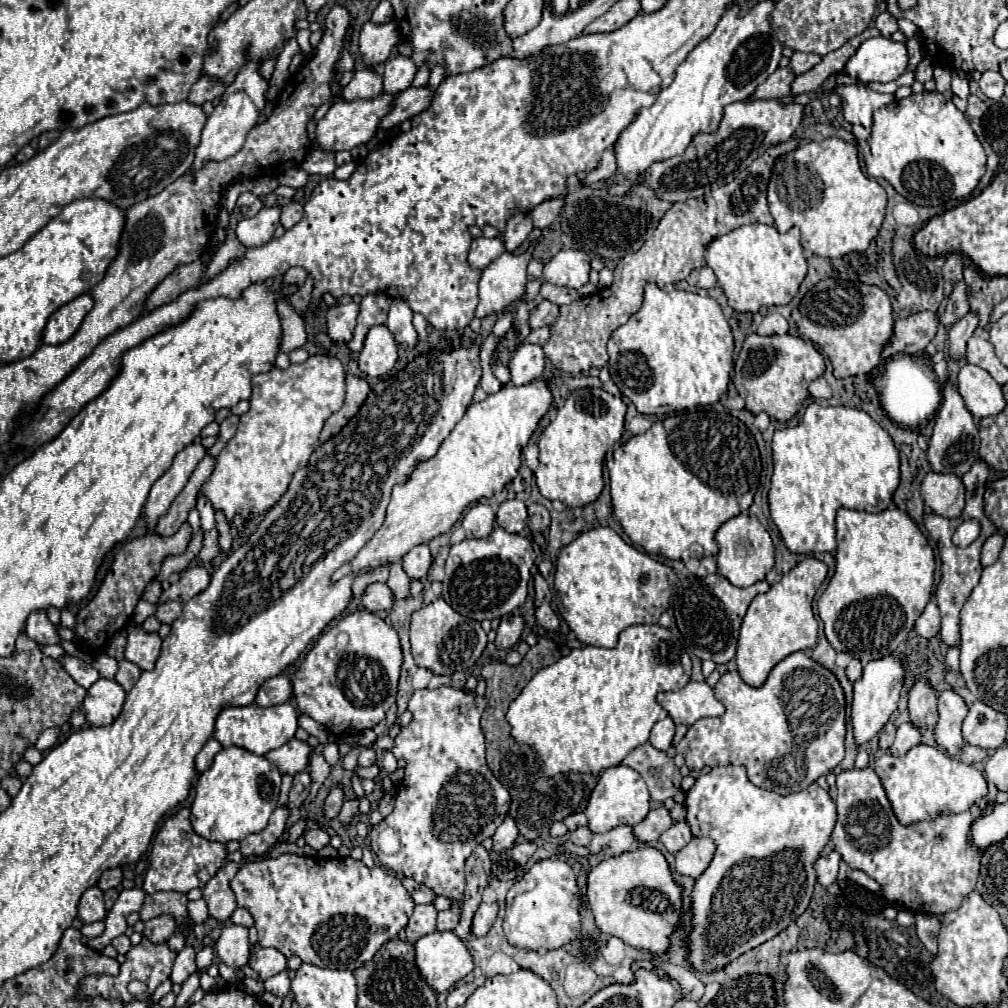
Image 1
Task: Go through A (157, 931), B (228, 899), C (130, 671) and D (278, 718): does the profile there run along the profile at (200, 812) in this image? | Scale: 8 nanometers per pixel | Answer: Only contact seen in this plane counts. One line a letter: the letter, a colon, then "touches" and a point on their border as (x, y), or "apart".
A: apart
B: apart
C: apart
D: touches (244, 749)

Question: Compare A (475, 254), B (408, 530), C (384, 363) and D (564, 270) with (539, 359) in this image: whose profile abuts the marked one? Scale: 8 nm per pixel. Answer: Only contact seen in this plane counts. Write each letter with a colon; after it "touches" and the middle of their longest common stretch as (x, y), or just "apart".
A: apart
B: touches (524, 383)
C: apart
D: apart

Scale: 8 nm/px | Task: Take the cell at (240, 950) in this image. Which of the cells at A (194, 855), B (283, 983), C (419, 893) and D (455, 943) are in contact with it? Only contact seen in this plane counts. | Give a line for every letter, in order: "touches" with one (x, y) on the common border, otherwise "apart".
A: apart
B: apart
C: apart
D: apart

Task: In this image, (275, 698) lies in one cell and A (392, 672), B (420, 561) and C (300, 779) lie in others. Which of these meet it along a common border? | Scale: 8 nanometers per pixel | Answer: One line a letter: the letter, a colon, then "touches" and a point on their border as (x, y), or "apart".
A: touches (292, 686)
B: apart
C: apart

